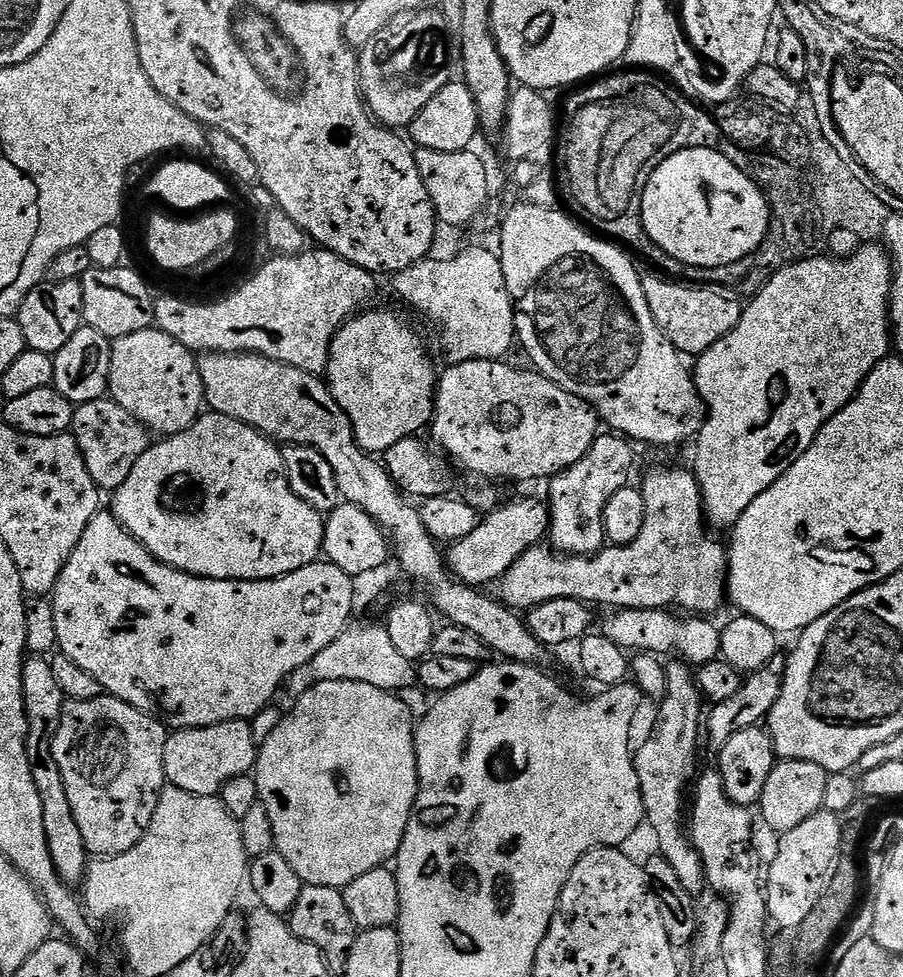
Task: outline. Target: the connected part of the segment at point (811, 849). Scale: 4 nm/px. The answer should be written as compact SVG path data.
M823 810L810 814L806 822L794 826L794 830L779 837L780 845L772 856L772 865L766 876L768 919L780 928L798 930L806 922L810 910L818 906L822 894L834 882L834 870L838 870L842 850L842 820L835 812Z

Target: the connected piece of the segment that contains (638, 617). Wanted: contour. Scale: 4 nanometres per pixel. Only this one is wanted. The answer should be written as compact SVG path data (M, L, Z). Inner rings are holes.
M619 609L605 618L601 635L627 652L650 653L661 658L668 658L671 652L681 652L689 665L701 666L721 659L721 632L718 624L714 624L704 616L685 616L678 620L671 611L665 609Z

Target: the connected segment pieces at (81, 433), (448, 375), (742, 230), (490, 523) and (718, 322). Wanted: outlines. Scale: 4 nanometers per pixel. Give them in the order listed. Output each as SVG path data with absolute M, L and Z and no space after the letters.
M111 398L86 402L76 408L72 419L70 435L76 439L82 450L82 458L86 462L86 470L90 470L90 478L102 490L115 490L130 478L130 470L146 454L150 446L150 430L134 414L126 414L122 406L118 406Z
M474 360L466 361L461 364L453 364L446 367L445 372L441 371L438 376L435 395L435 412L432 414L430 431L435 447L457 469L465 468L468 472L473 472L476 476L489 476L492 480L508 480L511 476L517 476L520 480L540 480L551 478L558 472L564 472L570 466L574 466L574 462L578 462L578 458L582 458L582 454L586 454L586 450L590 450L590 446L596 440L598 433L601 431L602 424L595 412L592 411L591 404L587 404L582 398L578 398L574 394L570 394L564 388L558 387L553 380L548 380L535 370L527 370L512 384L512 368L508 362L501 360Z
M684 148L678 154L674 154L670 158L666 158L666 162L662 162L662 166L658 166L658 170L647 173L648 181L643 188L642 194L642 226L648 237L656 243L659 248L666 250L666 254L670 254L670 258L678 258L678 262L682 262L687 268L725 268L734 262L738 262L742 258L752 256L761 251L764 239L768 236L768 224L772 221L772 210L768 207L768 198L760 189L759 184L755 184L749 176L742 170L738 170L738 166L734 166L734 162L730 162L723 154L715 148Z
M516 500L513 504L501 503L481 519L472 533L466 534L446 552L446 563L459 583L473 586L495 585L526 554L537 547L550 532L550 509L547 503L536 500Z
M660 274L652 275L656 276L643 277L646 302L650 302L650 314L654 314L654 322L658 322L658 326L664 331L664 339L669 340L676 351L685 357L699 357L700 353L710 350L710 346L714 346L718 338L730 334L730 330L738 326L741 301L723 296L720 293L723 291L712 286L689 286Z

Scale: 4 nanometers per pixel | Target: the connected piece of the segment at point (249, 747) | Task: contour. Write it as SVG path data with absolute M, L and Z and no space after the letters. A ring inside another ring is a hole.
M227 720L205 728L181 728L173 731L164 751L164 778L171 787L186 790L190 794L215 796L230 778L247 776L256 767L258 736L252 733L253 725L247 720Z

